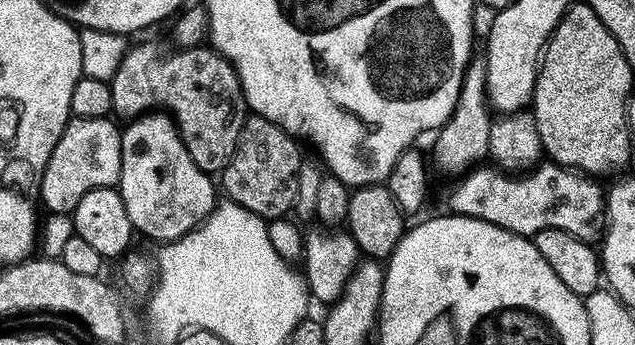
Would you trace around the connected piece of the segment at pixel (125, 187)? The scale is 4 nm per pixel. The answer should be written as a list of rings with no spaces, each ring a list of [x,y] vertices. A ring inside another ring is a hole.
[[[168,113],[138,114],[126,126],[121,130],[119,189],[134,231],[154,238],[157,244],[190,234],[213,210],[214,179],[189,160],[181,134]]]

